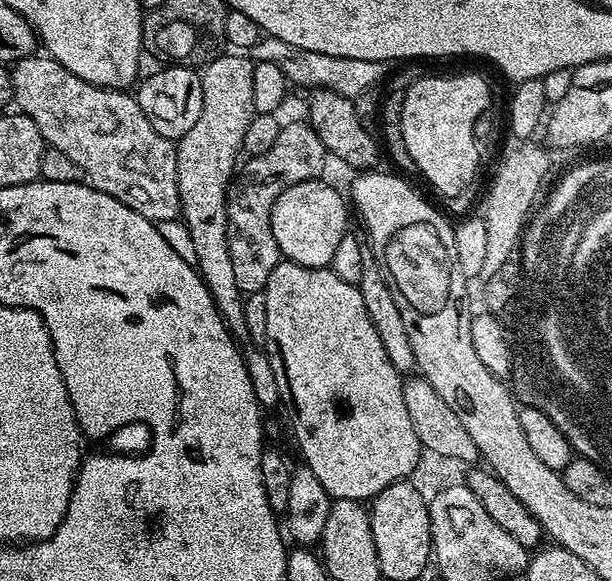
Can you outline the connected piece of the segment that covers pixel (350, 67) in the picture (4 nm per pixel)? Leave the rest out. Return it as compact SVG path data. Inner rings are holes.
M272 37L262 38L260 43L251 49L251 55L256 62L271 61L283 69L290 84L308 89L326 87L343 97L356 100L357 95L369 91L385 75L385 63L379 61L359 61L355 57L331 57L327 53L311 53L311 49L299 49L299 45L287 45L287 41L279 41Z

